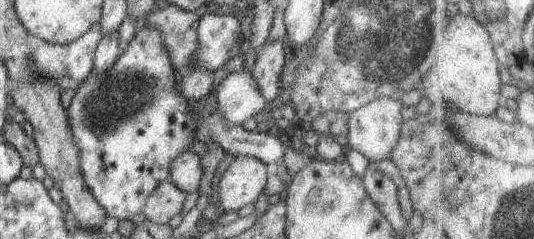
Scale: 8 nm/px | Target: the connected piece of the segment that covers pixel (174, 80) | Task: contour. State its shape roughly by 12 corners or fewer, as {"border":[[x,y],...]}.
{"border":[[146,22],[65,109],[82,179],[131,220],[196,141],[286,147],[180,91]]}

